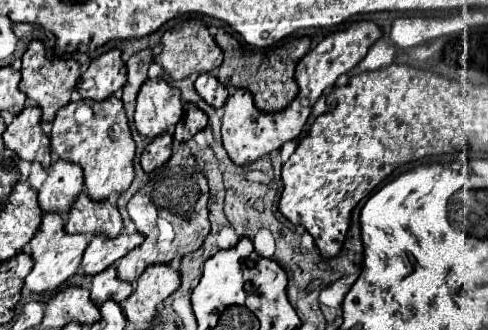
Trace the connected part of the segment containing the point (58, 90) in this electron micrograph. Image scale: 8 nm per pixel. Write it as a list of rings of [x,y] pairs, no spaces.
[[[32,41],[22,57],[20,73],[22,73],[22,81],[20,81],[22,93],[26,93],[30,99],[38,103],[38,107],[42,109],[42,121],[50,123],[54,121],[56,111],[70,103],[70,93],[74,91],[80,79],[80,65],[74,59],[54,59],[54,61],[46,59],[44,45],[40,41]]]

